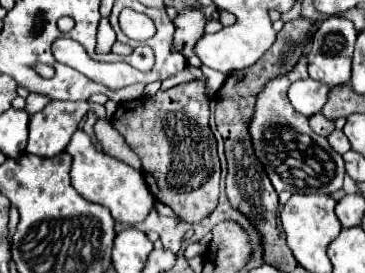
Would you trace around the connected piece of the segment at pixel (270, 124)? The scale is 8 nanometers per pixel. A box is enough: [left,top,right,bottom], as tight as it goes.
[249,53,345,195]

